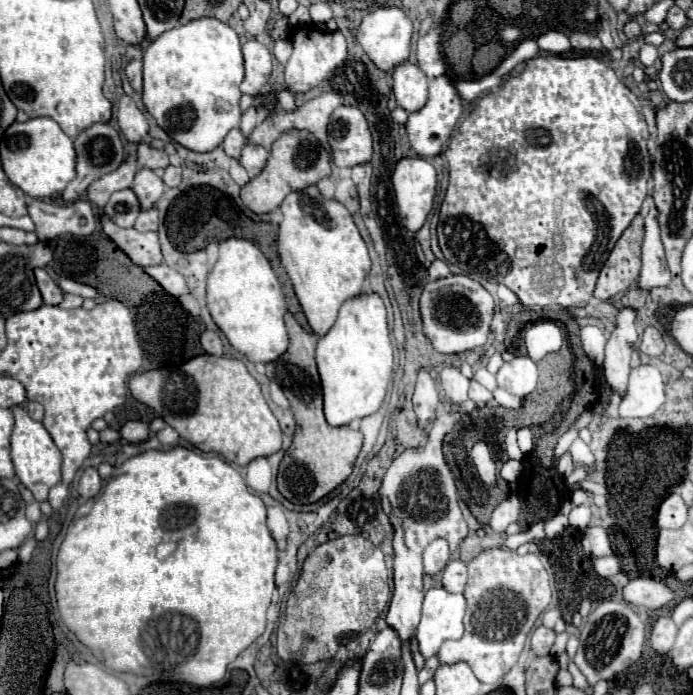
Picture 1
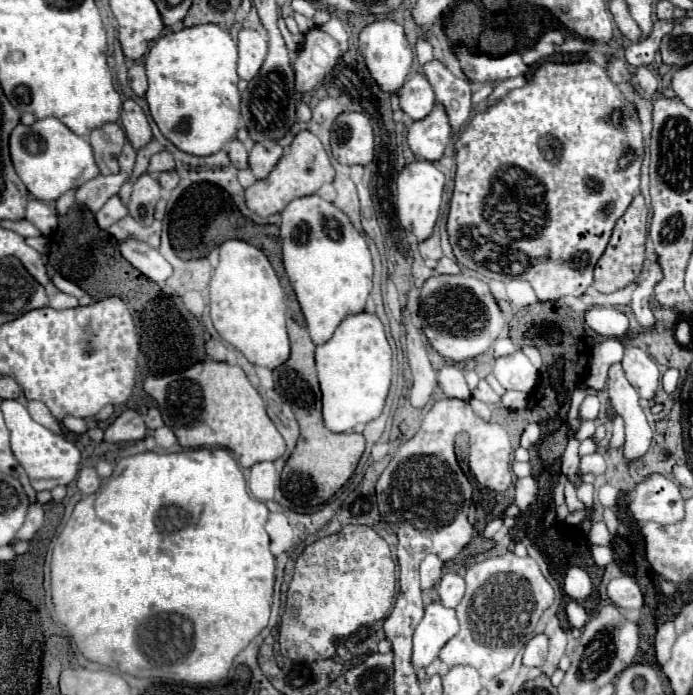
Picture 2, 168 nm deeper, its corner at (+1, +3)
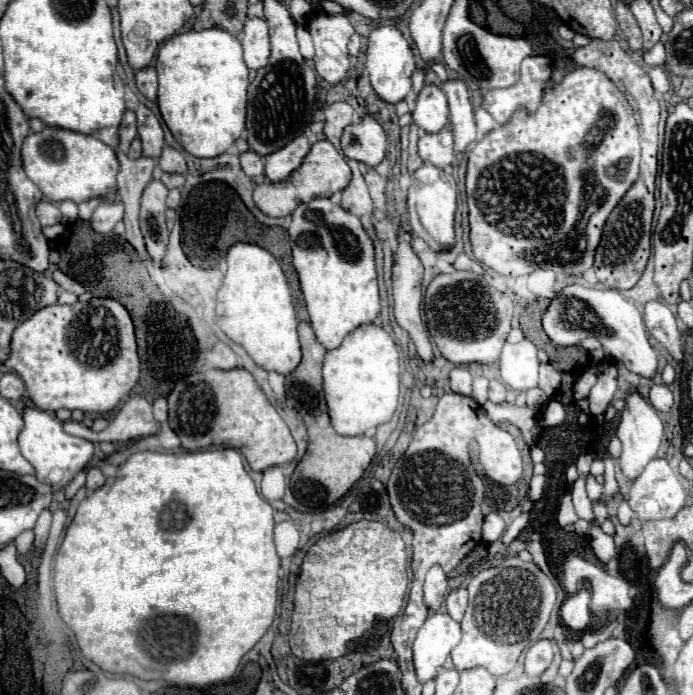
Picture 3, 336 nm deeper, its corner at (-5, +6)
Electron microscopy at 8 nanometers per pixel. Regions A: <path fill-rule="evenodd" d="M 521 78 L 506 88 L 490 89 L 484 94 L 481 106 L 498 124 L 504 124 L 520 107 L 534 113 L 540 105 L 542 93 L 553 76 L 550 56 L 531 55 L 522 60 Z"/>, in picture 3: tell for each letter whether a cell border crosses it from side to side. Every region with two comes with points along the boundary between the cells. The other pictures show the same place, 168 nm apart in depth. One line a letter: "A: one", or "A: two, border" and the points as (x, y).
A: one

